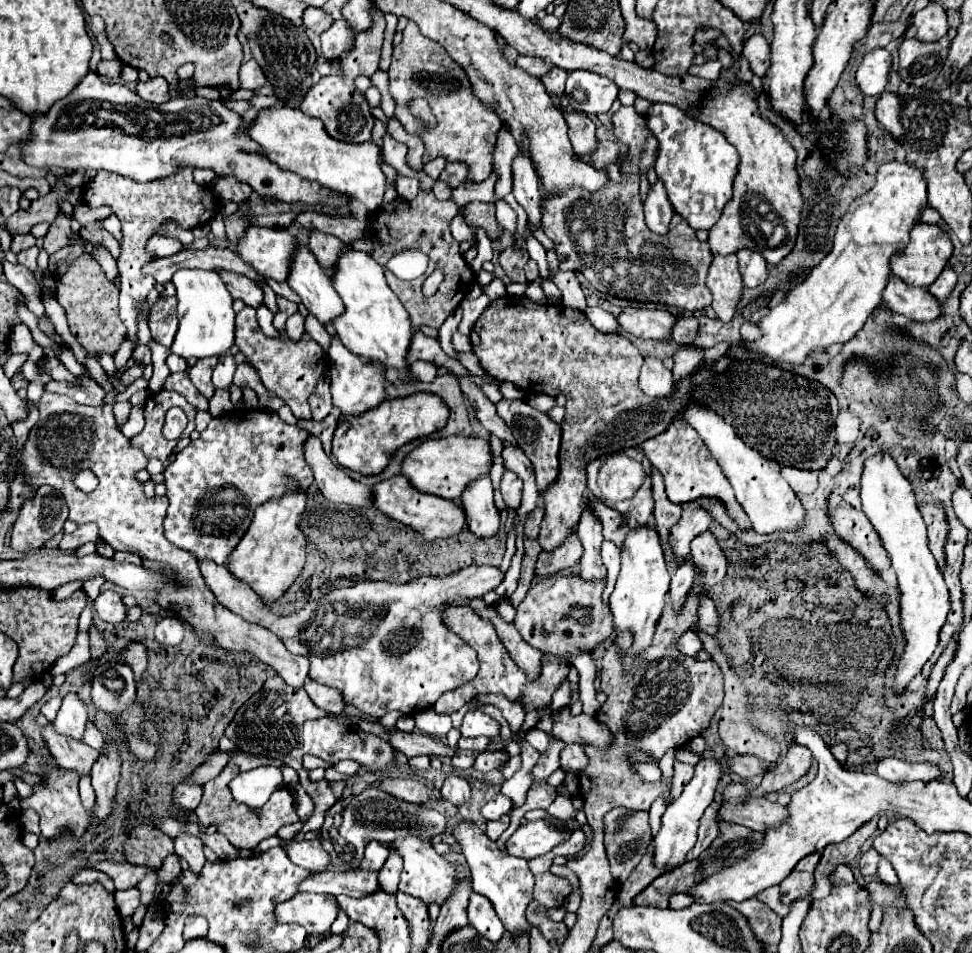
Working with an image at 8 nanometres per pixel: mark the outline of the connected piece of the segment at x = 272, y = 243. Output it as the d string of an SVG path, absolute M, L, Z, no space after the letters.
M247 227L245 237L237 245L237 253L255 267L255 271L275 281L287 281L293 255L297 251L295 237L287 229Z

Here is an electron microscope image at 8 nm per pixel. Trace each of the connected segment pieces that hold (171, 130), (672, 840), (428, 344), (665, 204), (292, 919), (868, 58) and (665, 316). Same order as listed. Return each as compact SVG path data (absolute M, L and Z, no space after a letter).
M87 73L47 115L33 121L33 139L19 145L19 149L27 165L61 169L65 173L77 169L105 169L143 183L173 175L179 167L191 165L213 169L217 176L233 175L249 183L259 195L271 195L287 203L347 203L347 195L321 187L319 183L309 183L299 175L279 169L263 155L256 155L261 153L261 147L249 139L252 124L242 128L242 123L241 115L229 111L221 101L193 97L155 105L143 101L125 85L103 83L97 73Z
M703 757L697 765L695 765L695 773L693 779L683 787L683 793L679 795L679 799L675 799L667 811L663 813L663 823L659 829L659 835L655 837L653 845L655 845L655 865L671 865L671 867L679 867L685 861L687 851L695 845L697 841L697 829L699 829L699 819L703 815L703 811L711 805L713 801L713 793L715 787L719 783L719 779L725 773L725 765L723 761L715 759L715 757Z
M417 331L413 335L411 349L409 349L409 359L411 361L419 361L419 359L429 361L435 367L445 367L445 369L453 371L455 375L463 373L463 367L453 357L445 355L445 351L439 347L439 341L435 341L431 337L425 337L421 331Z
M657 181L655 185L649 187L649 193L643 201L643 209L645 209L647 227L659 235L667 233L669 221L673 217L673 207L665 195L665 187L661 181Z
M297 893L293 899L279 903L275 917L281 923L297 923L307 929L309 935L325 935L331 929L331 923L335 921L339 913L339 903L333 895L317 895L317 893Z
M887 49L869 51L855 71L855 81L863 95L881 95L887 85L891 53Z
M625 309L617 323L631 335L653 341L671 341L671 329L677 319L663 309Z

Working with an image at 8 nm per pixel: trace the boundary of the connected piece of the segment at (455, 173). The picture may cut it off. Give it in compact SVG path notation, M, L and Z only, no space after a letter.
M449 163L441 175L439 175L439 181L445 181L451 189L455 189L457 185L461 185L461 181L465 179L467 175L467 167L463 163Z

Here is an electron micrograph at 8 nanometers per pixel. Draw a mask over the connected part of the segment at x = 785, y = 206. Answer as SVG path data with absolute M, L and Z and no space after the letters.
M737 65L721 71L713 93L705 97L691 117L719 129L741 155L739 173L733 185L733 199L725 205L721 219L709 231L709 249L713 255L729 255L739 247L759 251L767 263L777 265L795 247L797 229L801 223L803 195L799 189L799 175L795 169L795 149L785 141L781 131L761 117L757 109L757 95L751 87L735 77Z

